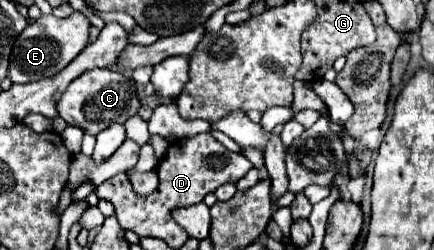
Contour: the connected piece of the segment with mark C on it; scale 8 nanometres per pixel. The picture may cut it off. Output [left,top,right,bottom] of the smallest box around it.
[57,69,141,135]

